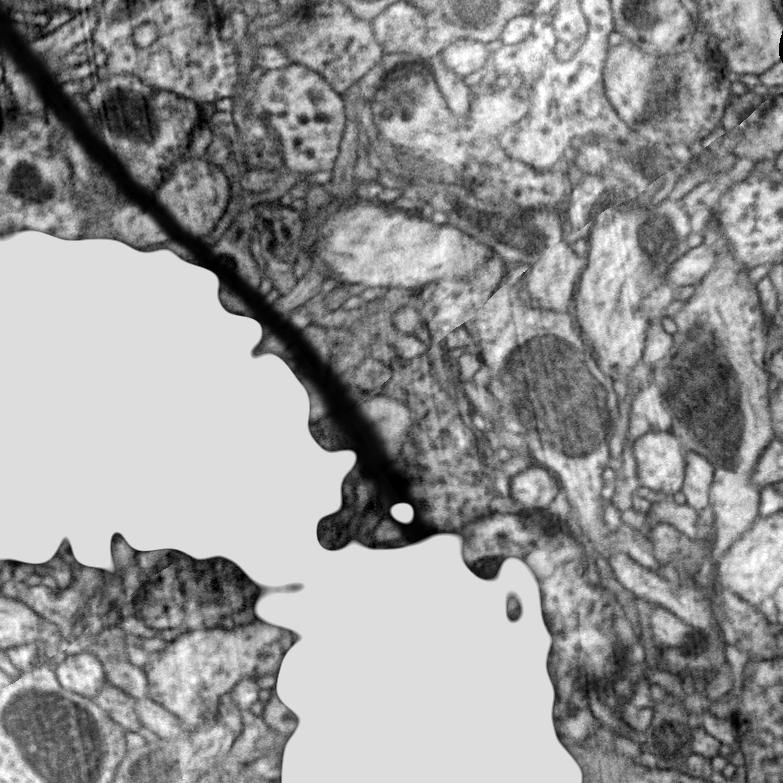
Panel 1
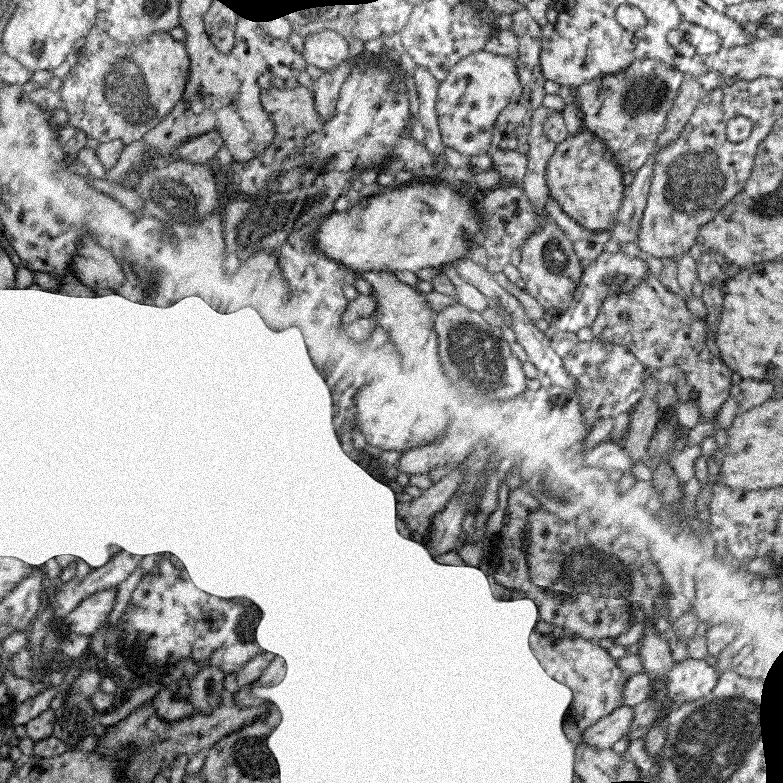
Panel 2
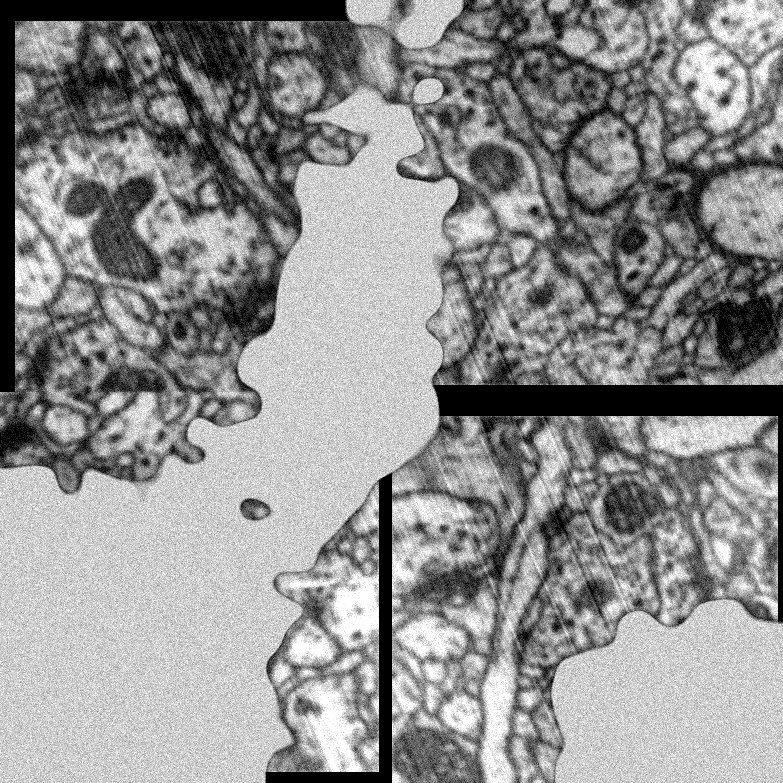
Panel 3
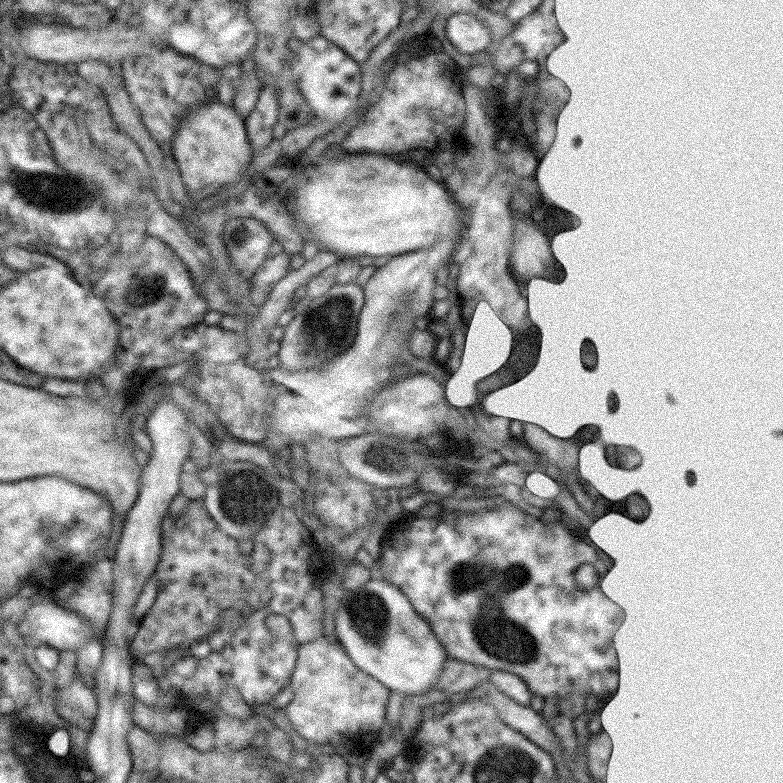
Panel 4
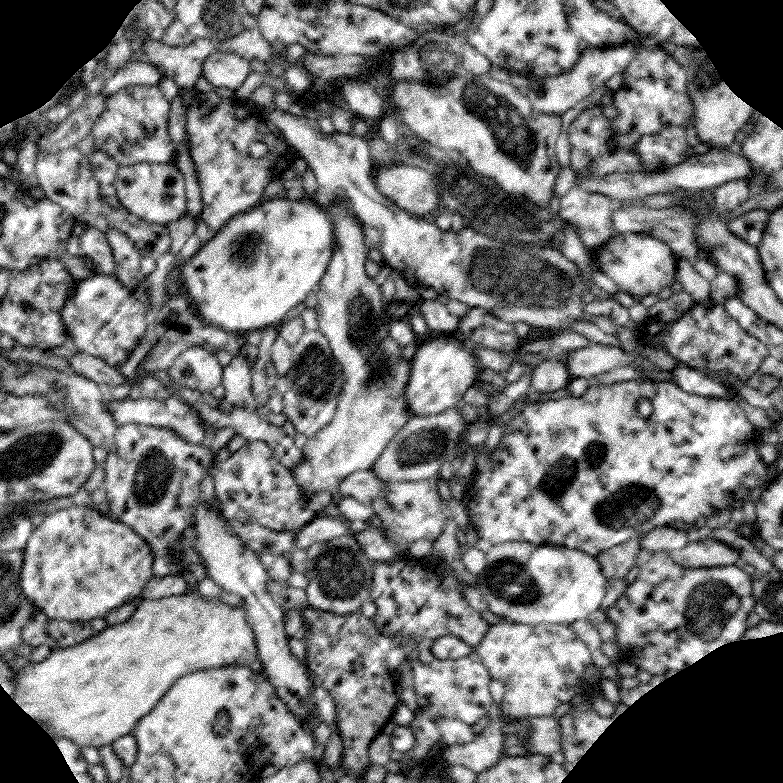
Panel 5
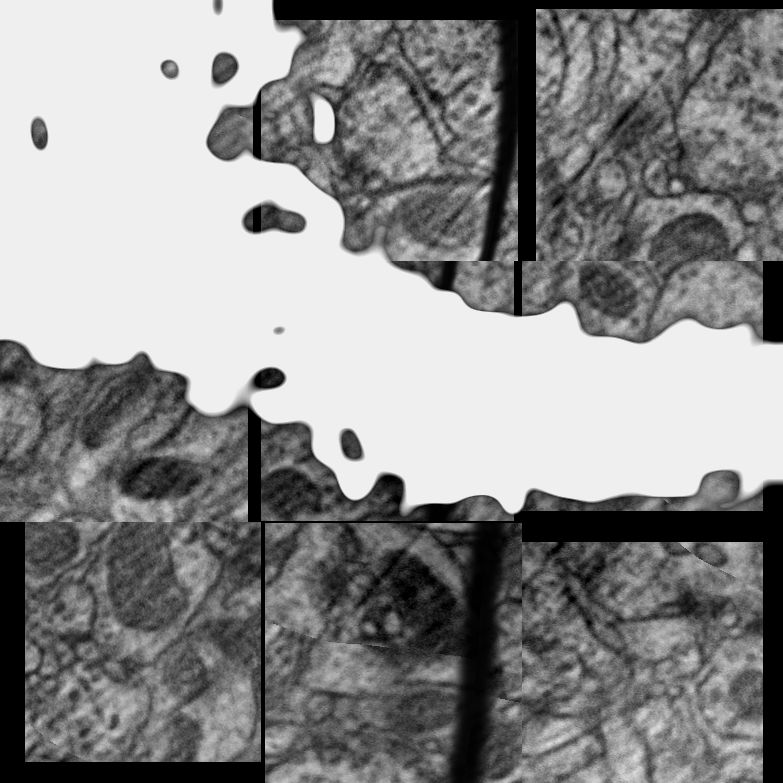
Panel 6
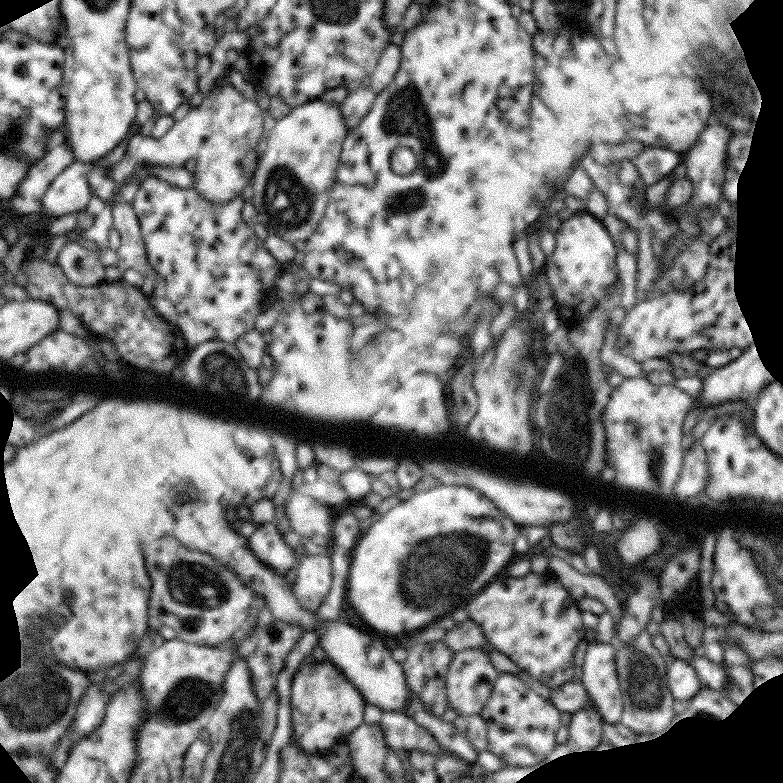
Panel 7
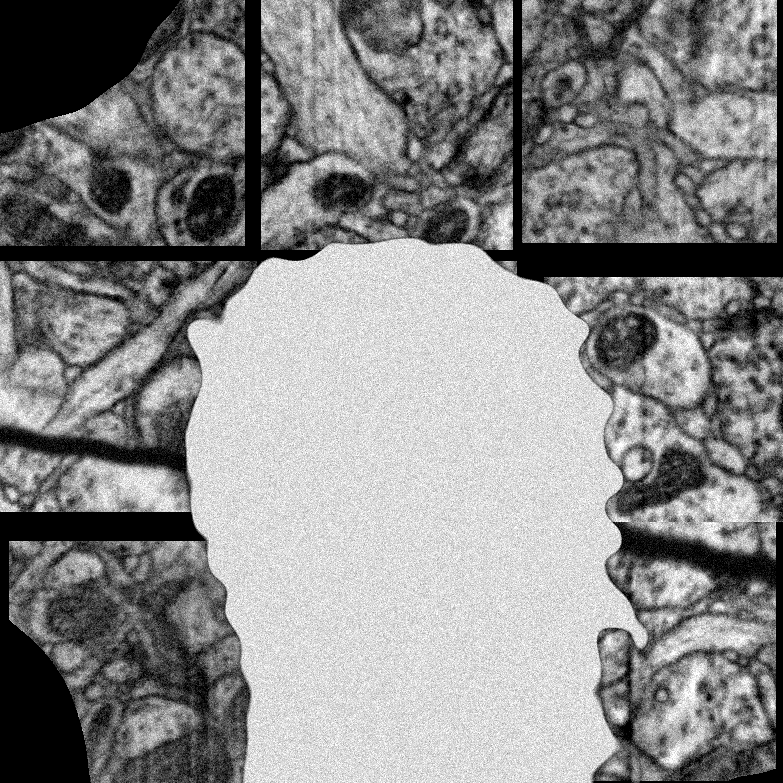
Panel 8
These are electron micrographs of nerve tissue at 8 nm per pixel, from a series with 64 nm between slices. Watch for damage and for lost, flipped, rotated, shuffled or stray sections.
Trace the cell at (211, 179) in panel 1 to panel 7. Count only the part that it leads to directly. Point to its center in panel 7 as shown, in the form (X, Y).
(324, 710)

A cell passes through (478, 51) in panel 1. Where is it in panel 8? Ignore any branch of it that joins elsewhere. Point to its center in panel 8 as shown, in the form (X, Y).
(76, 565)

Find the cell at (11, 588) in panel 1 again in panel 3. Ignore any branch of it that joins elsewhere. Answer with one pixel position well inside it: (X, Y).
(478, 615)

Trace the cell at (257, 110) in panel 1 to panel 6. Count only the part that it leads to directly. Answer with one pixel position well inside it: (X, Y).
(473, 112)

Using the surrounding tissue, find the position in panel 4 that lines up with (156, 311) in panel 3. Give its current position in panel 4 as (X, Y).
(532, 693)

